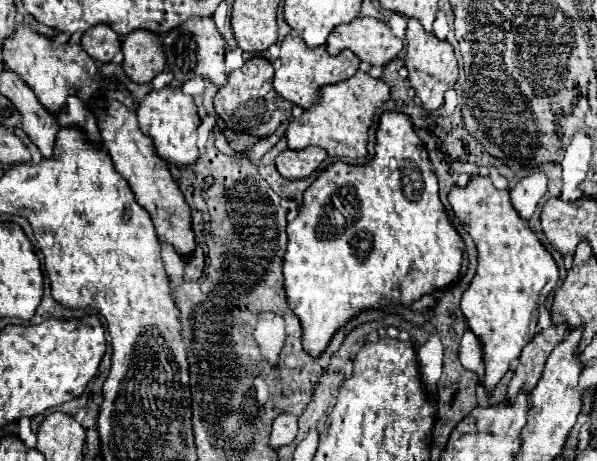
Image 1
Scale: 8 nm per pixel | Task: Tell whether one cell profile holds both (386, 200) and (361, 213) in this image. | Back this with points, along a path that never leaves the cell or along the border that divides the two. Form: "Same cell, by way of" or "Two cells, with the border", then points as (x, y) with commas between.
Same cell, by way of (373, 215)

